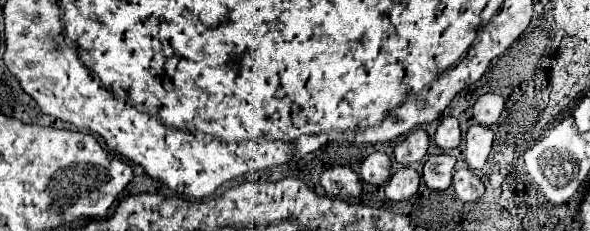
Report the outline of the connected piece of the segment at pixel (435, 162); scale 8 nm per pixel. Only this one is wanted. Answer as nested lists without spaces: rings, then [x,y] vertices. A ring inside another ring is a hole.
[[[437,154],[429,156],[423,164],[423,180],[431,190],[445,190],[451,184],[455,166],[455,156],[451,154]]]

